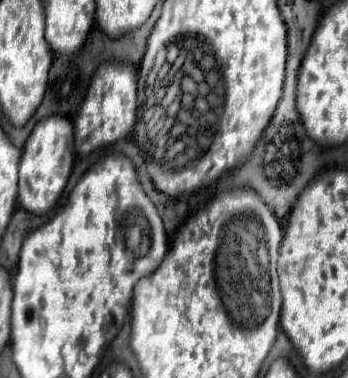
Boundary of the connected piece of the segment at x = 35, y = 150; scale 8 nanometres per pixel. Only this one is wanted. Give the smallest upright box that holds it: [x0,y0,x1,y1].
[18,115,74,215]

